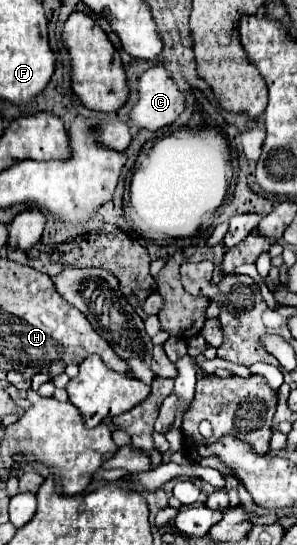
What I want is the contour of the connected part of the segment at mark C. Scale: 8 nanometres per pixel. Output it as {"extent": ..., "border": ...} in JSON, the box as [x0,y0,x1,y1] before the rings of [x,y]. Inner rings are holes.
{"extent":[130,64,184,132],"border":[[[158,64],[138,80],[138,102],[130,110],[130,122],[156,132],[172,124],[184,110],[184,96],[164,66]]]}

